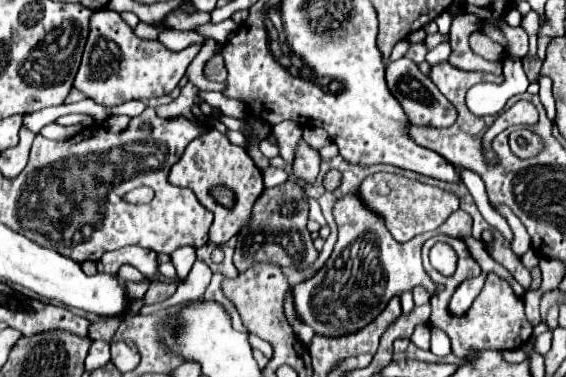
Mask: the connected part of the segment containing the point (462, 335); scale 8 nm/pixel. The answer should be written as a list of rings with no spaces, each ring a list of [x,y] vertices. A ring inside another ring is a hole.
[[[436,235],[436,237],[432,237],[432,239],[428,239],[424,243],[424,247],[422,247],[422,259],[424,259],[424,269],[432,277],[432,281],[438,283],[438,285],[442,285],[442,289],[436,295],[432,295],[432,299],[430,299],[430,307],[432,307],[430,325],[442,329],[450,337],[452,351],[454,351],[454,355],[458,359],[468,359],[470,353],[478,355],[480,351],[486,351],[486,349],[494,349],[494,351],[518,349],[518,343],[524,343],[524,339],[530,339],[532,337],[534,327],[528,323],[528,319],[524,315],[524,301],[520,297],[516,297],[512,285],[506,279],[500,279],[496,273],[490,273],[486,277],[486,283],[484,283],[482,291],[480,291],[480,295],[474,299],[472,307],[462,317],[452,317],[448,313],[448,301],[450,301],[452,293],[456,291],[456,287],[464,279],[476,277],[476,275],[482,273],[482,269],[478,267],[478,263],[474,261],[470,249],[466,247],[466,243],[462,239],[448,237],[448,235]],[[438,241],[448,243],[456,251],[456,255],[458,255],[458,267],[456,267],[456,273],[452,277],[442,277],[436,269],[432,269],[430,261],[428,261],[428,251]]]

